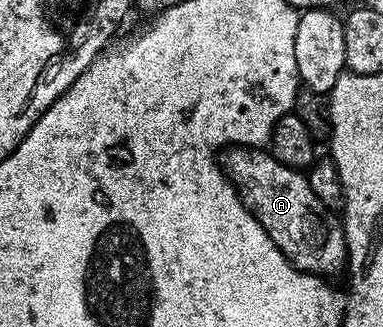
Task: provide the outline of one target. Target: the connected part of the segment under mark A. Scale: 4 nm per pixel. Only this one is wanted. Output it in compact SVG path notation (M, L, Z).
M232 146L227 149L223 157L222 167L231 180L232 185L236 187L236 192L240 195L240 201L248 207L254 214L256 221L266 230L266 234L282 250L282 254L299 272L308 272L312 276L322 276L333 278L345 271L346 261L348 259L348 243L344 241L344 226L339 215L334 214L333 209L327 208L310 190L310 182L303 171L282 166L272 157L271 151L253 150L251 148L241 148Z

